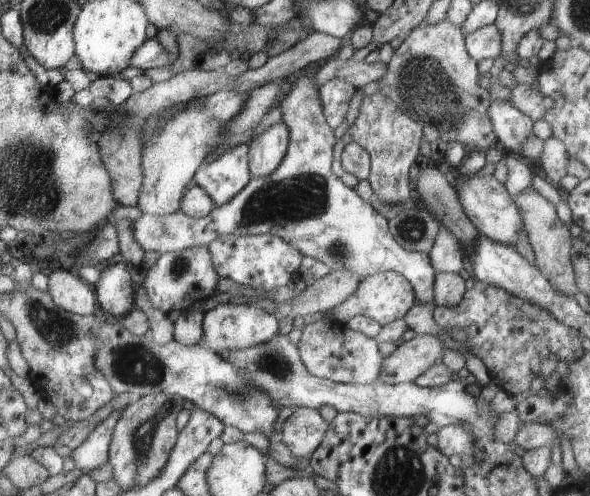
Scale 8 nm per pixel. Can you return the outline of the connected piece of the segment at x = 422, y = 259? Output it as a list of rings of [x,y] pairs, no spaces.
[[[316,68],[309,69],[293,78],[287,87],[284,99],[280,102],[282,108],[282,120],[290,130],[289,151],[280,168],[272,176],[266,178],[253,178],[253,180],[233,200],[224,206],[217,206],[209,216],[192,218],[186,212],[179,211],[174,214],[146,214],[132,222],[134,238],[138,238],[144,251],[155,251],[161,254],[182,251],[194,246],[209,246],[222,236],[246,236],[272,234],[280,236],[282,240],[290,242],[290,245],[298,248],[305,256],[310,256],[325,263],[330,272],[336,270],[350,270],[358,272],[358,276],[373,276],[380,272],[395,271],[406,276],[416,290],[418,302],[428,308],[436,308],[435,302],[435,269],[429,254],[417,251],[405,250],[394,238],[389,228],[389,219],[378,212],[371,202],[366,202],[356,190],[346,186],[334,172],[332,172],[332,160],[334,162],[334,146],[336,146],[336,134],[330,126],[324,113],[324,102],[320,87],[314,84]]]

